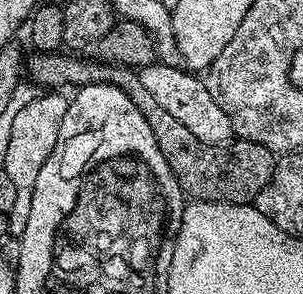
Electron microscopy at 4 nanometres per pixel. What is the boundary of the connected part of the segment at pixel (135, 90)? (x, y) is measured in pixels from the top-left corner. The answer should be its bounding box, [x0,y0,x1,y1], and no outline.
[27,54,275,203]

